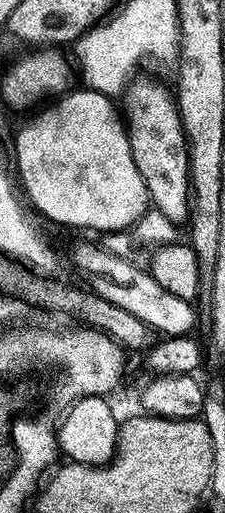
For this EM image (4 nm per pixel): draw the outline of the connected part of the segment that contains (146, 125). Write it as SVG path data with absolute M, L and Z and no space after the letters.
M137 77L128 83L123 91L124 106L122 102L122 114L126 119L126 129L130 148L134 156L134 164L142 176L142 180L148 189L149 203L160 214L161 219L172 222L180 222L189 217L190 214L190 191L188 189L188 147L184 137L184 129L180 126L178 107L173 95L168 94L160 86L155 86L146 79Z

